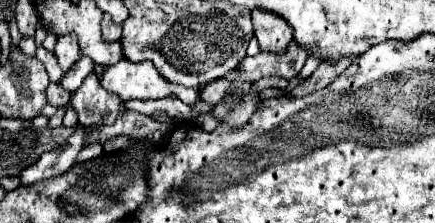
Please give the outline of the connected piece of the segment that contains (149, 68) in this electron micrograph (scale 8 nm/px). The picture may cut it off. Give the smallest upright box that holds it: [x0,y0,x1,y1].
[101,58,197,106]

